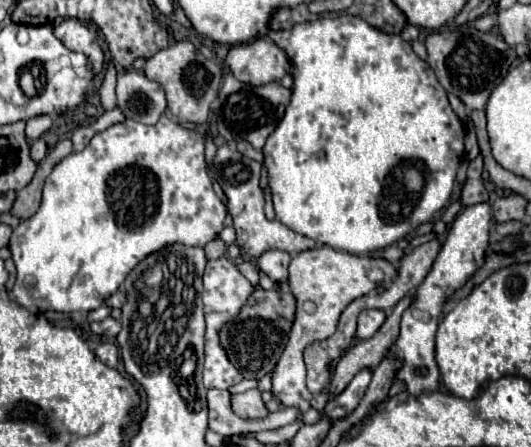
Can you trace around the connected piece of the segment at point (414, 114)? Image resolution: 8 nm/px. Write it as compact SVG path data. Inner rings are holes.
M338 16L338 18L318 18L312 22L302 22L294 24L290 30L278 30L278 32L268 32L270 40L278 44L290 64L292 64L292 100L286 106L284 118L276 126L276 130L268 136L264 144L264 166L268 170L268 186L272 192L272 202L276 210L276 220L288 226L290 230L304 234L312 240L318 240L334 250L342 252L354 252L354 254L368 254L380 248L390 246L392 242L398 242L412 230L416 230L420 224L428 222L450 198L452 184L456 178L456 170L465 156L464 135L465 127L461 120L458 120L456 112L452 110L448 96L444 88L440 86L434 70L430 68L428 62L420 60L410 42L402 40L398 34L386 34L380 32L378 28L370 26L358 16Z

